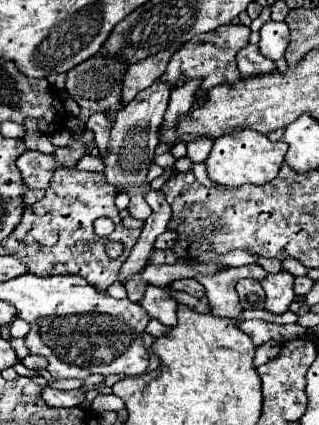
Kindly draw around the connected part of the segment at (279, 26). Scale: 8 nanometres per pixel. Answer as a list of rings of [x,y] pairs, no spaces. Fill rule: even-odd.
[[[277,21],[263,23],[259,37],[261,37],[259,49],[267,59],[277,61],[285,55],[285,49],[289,43],[289,27],[285,23],[277,23]]]

